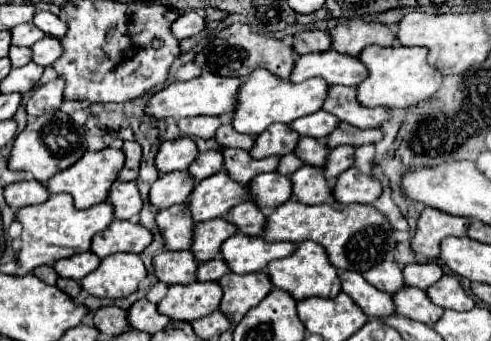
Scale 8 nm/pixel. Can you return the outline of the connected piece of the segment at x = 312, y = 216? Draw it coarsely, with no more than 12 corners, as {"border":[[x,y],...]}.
{"border":[[284,202],[264,240],[314,240],[338,270],[394,260],[372,204]]}

